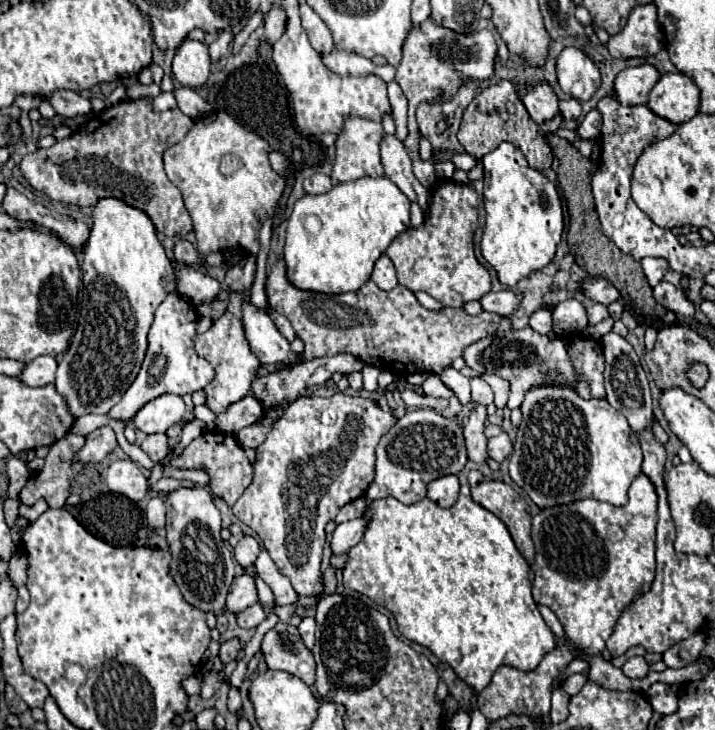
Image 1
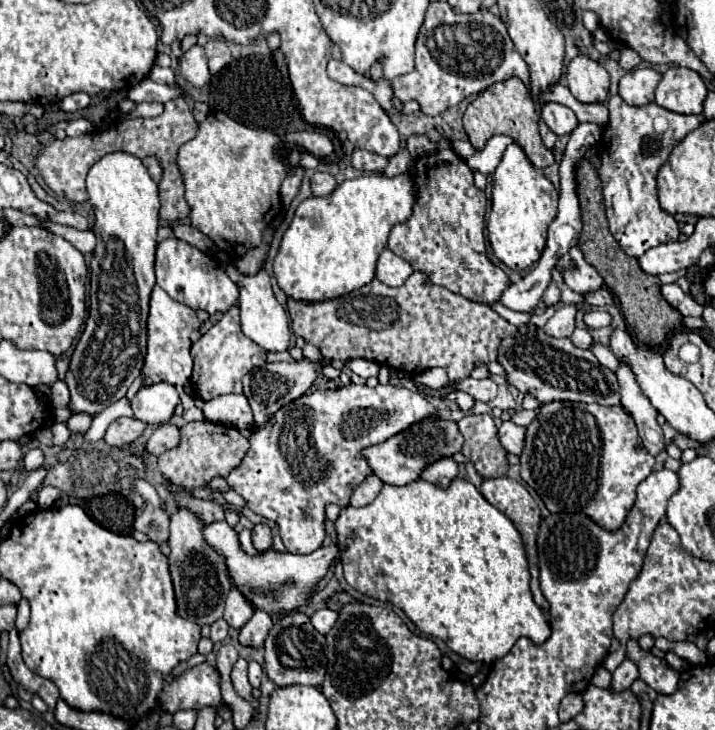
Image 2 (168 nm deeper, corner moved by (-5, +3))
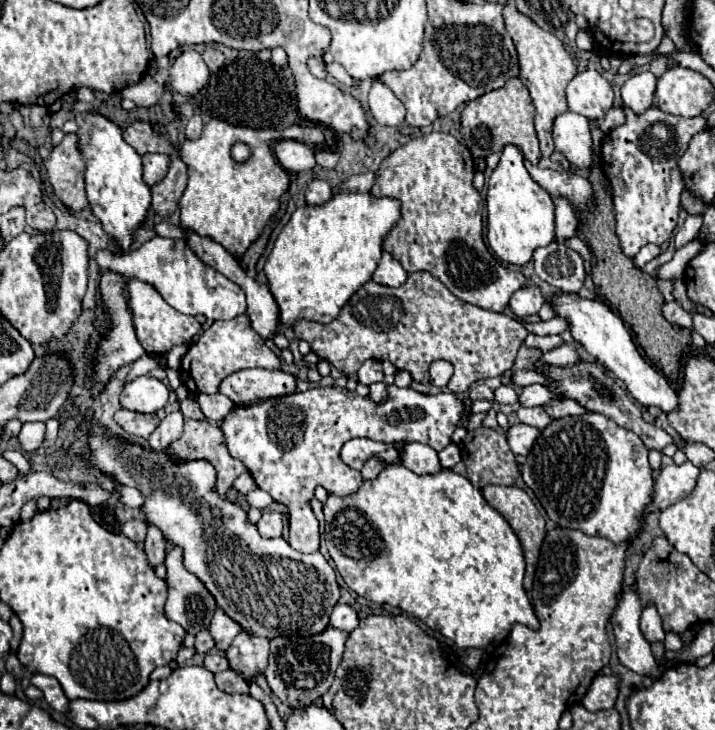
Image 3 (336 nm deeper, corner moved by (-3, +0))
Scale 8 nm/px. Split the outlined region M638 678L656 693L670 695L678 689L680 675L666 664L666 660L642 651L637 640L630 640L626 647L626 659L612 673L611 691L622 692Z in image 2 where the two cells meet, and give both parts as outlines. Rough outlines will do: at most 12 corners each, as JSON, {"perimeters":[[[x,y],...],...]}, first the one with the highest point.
{"perimeters":[[[628,641],[626,658],[656,693],[674,694],[680,675],[666,660]],[[626,658],[612,673],[611,691],[622,692],[638,678],[638,665]]]}

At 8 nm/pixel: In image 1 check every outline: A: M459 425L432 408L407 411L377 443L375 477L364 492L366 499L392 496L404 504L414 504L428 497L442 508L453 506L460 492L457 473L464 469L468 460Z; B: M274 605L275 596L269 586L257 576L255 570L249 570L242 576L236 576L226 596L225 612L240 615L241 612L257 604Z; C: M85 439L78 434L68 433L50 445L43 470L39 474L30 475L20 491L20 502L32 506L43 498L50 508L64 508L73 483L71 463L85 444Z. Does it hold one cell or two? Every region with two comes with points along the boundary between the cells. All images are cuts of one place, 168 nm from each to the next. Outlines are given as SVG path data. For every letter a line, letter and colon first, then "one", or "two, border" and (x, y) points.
A: two, border (456, 475), (448, 473), (431, 480), (425, 486), (426, 496)
B: two, border (249, 571), (254, 581), (259, 601)
C: one

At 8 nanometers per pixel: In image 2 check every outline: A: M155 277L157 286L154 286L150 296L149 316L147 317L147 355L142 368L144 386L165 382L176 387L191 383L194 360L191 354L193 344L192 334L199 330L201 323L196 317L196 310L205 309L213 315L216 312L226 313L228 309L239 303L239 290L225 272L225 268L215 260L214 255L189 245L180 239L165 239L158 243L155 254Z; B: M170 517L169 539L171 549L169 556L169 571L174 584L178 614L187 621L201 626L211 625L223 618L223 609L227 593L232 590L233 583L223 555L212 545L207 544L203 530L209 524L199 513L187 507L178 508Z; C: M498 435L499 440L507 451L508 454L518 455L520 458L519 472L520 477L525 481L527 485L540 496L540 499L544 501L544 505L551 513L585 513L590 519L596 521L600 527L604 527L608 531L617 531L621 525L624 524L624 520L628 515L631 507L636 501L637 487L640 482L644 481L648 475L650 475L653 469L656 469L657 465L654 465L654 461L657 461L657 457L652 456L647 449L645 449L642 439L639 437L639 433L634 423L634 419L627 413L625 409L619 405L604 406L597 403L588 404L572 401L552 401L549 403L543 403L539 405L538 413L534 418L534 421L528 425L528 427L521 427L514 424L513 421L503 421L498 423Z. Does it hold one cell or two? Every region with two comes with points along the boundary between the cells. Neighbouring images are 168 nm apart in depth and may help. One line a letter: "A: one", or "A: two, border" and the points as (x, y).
A: two, border (157, 286), (163, 288), (175, 300), (187, 304), (195, 310)
B: one
C: two, border (525, 427), (524, 442), (521, 453), (518, 455)

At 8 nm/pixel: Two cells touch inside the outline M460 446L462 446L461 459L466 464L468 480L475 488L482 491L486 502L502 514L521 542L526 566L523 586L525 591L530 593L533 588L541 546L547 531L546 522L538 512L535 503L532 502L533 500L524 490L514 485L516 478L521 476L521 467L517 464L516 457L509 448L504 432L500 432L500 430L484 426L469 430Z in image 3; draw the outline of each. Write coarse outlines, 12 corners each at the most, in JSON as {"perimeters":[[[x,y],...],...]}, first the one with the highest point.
{"perimeters":[[[469,430],[460,446],[467,478],[481,491],[512,486],[521,467],[504,432]],[[485,486],[486,502],[518,536],[523,586],[533,588],[546,522],[524,490]]]}

